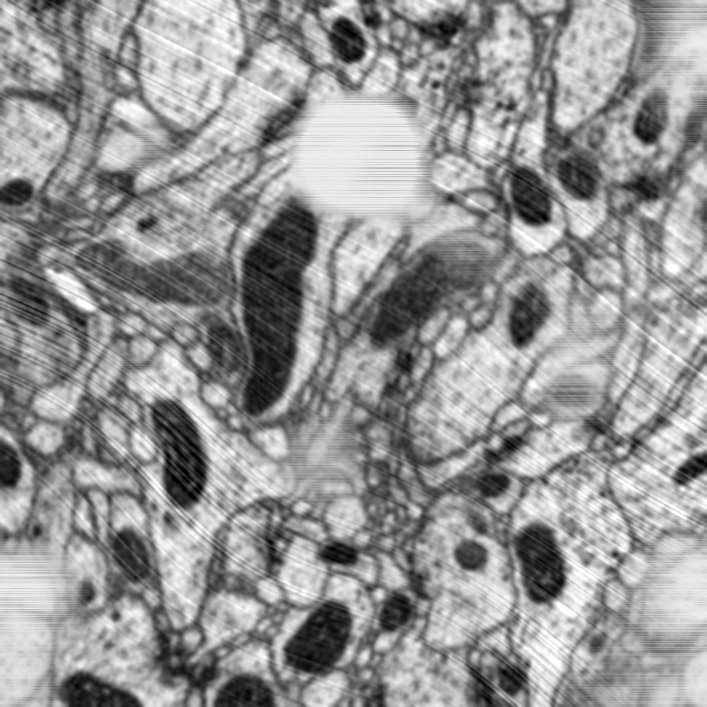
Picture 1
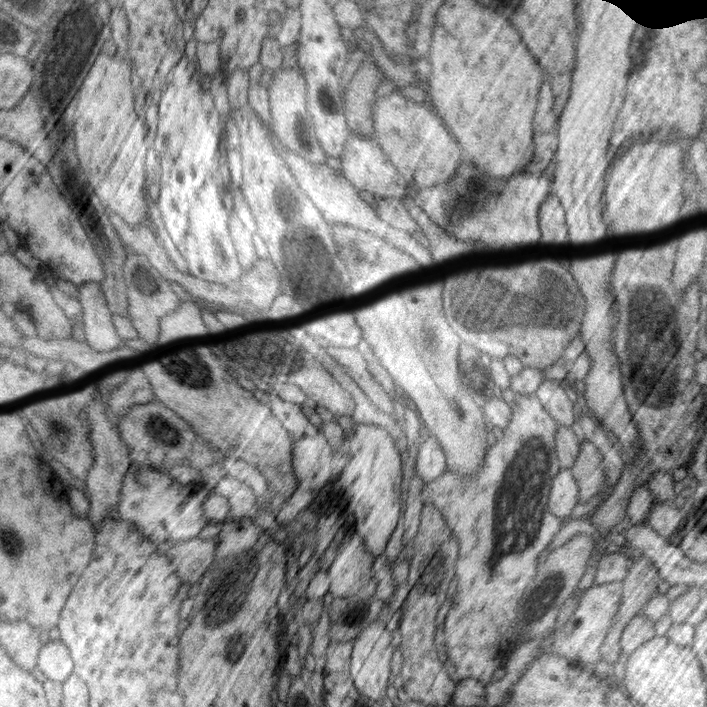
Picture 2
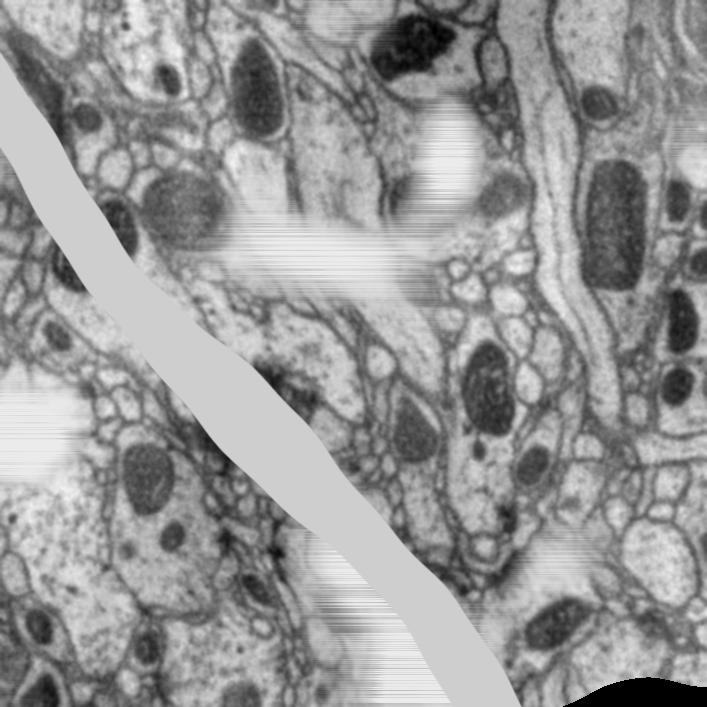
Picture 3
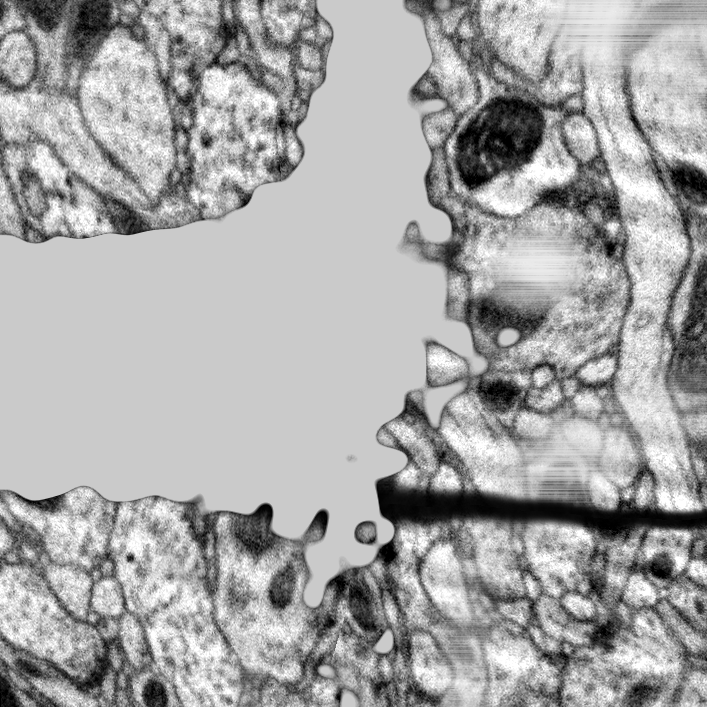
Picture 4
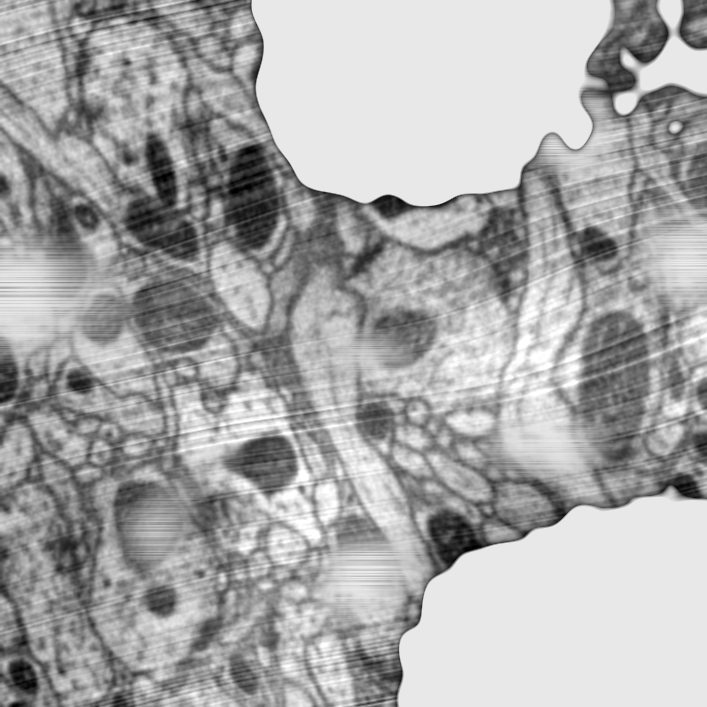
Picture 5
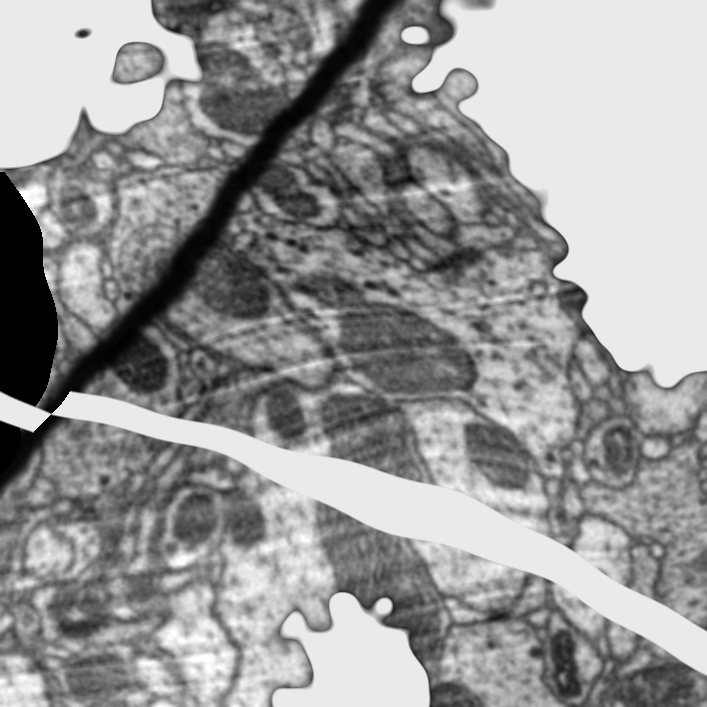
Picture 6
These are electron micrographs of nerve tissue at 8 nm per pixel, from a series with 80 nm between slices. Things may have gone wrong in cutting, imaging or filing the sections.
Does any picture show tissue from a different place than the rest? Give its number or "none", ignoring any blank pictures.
6

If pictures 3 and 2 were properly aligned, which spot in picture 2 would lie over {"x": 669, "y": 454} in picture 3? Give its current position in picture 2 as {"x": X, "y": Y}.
{"x": 696, "y": 575}

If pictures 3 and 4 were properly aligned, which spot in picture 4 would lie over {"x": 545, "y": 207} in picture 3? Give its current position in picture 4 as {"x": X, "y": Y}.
{"x": 644, "y": 309}

